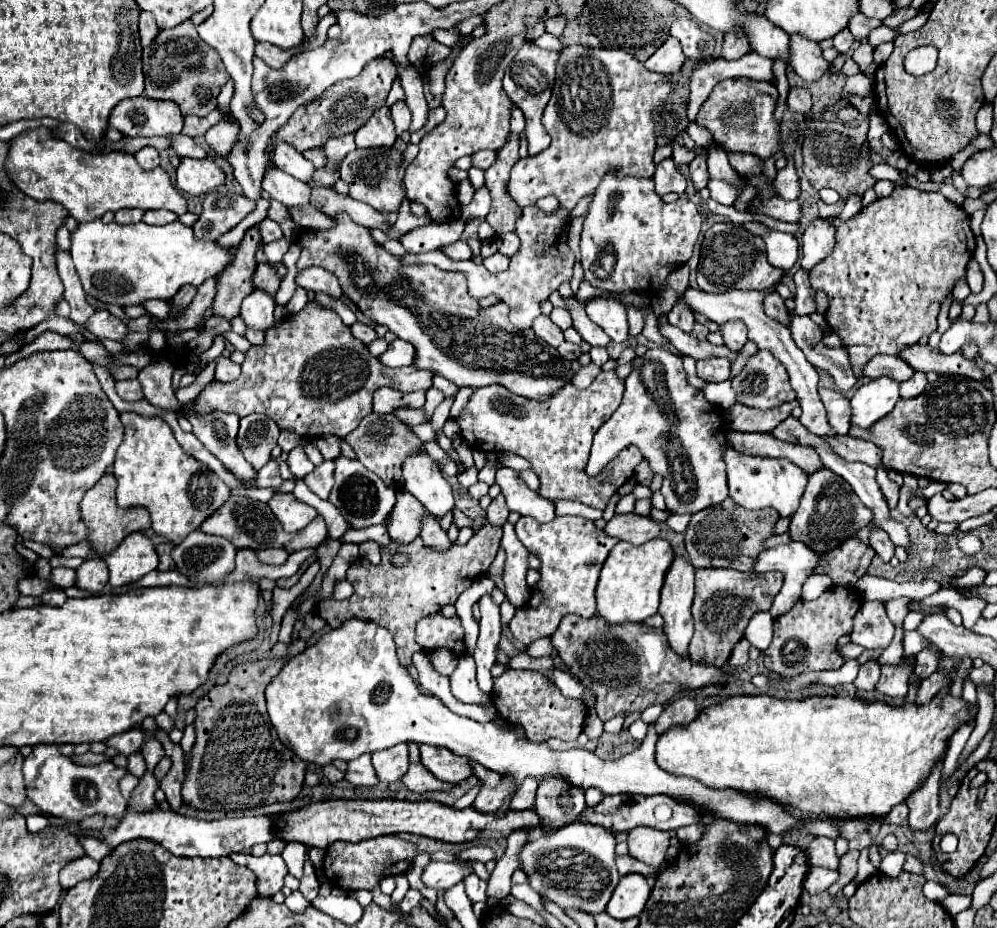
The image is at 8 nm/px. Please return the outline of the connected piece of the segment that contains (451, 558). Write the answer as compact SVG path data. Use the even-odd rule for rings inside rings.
M483 521L483 525L473 533L473 537L465 545L453 543L447 551L437 551L417 537L413 543L403 545L391 539L389 549L381 547L381 563L373 565L369 559L359 557L347 571L347 581L353 585L353 595L345 601L321 601L319 603L319 615L335 629L347 619L365 619L375 621L377 625L389 629L393 633L393 641L397 645L397 657L401 665L409 667L413 653L421 651L421 645L415 641L415 625L421 617L441 613L445 605L453 605L457 597L479 577L489 577L491 565L495 561L497 549L501 539L501 527L489 525ZM395 551L409 553L409 565L403 569L395 569L389 563L389 555Z

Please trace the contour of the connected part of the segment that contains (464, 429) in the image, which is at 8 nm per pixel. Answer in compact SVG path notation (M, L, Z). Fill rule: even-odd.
M601 371L587 389L577 389L569 383L561 393L557 393L557 397L553 397L553 401L543 403L513 395L501 385L487 385L473 391L457 423L461 427L461 437L471 449L481 449L485 453L509 451L527 459L541 481L537 491L541 497L549 501L571 499L589 507L605 509L609 497L633 477L637 463L643 459L641 451L629 445L599 477L587 477L585 473L593 435L617 411L623 391L625 383L615 371Z

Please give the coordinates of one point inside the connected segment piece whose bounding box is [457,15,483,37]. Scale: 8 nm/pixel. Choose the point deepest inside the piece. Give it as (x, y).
(468, 25)

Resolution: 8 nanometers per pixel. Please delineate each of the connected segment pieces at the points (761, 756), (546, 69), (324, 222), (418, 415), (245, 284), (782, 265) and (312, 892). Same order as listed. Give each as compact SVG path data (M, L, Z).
M949 693L935 695L929 703L925 705L917 705L917 703L903 703L899 707L891 707L883 701L859 701L853 697L807 697L807 699L775 699L769 695L733 695L727 697L707 709L703 709L695 721L691 721L689 725L675 725L671 729L667 729L659 741L657 741L657 751L655 751L655 761L657 765L673 775L683 775L683 777L691 777L695 781L701 781L705 787L711 789L737 789L743 793L759 793L763 797L775 799L775 801L783 801L783 805L793 805L795 809L803 811L803 813L825 813L827 817L885 817L895 805L903 803L915 789L919 789L923 785L923 781L931 775L933 767L945 757L949 739L953 737L953 733L965 725L975 721L977 717L977 707L969 707L961 697L953 697Z
M527 41L519 53L513 57L513 61L509 63L509 69L505 71L503 77L503 89L509 95L509 99L523 111L525 121L527 121L527 129L525 129L525 137L529 141L529 155L537 155L541 151L545 151L549 147L549 133L545 131L543 123L541 123L541 115L545 105L551 99L551 89L555 83L555 67L557 67L557 59L559 55L547 49L537 47L533 41Z
M310 203L301 209L288 209L293 221L301 228L329 229L335 226L335 221L318 211Z
M402 408L394 412L395 416L409 426L427 423L423 408L408 409Z
M253 225L245 231L243 241L233 253L233 261L229 267L221 273L217 281L217 297L213 303L213 313L223 315L225 319L231 319L239 313L239 305L249 295L253 287L253 273L257 267L255 253L261 243L259 227Z
M767 229L765 235L761 235L763 243L765 243L765 253L769 257L769 263L777 269L789 271L797 257L799 257L799 243L793 235L789 233L781 233L775 229Z
M311 861L305 863L305 873L301 877L301 887L299 891L305 895L307 901L313 901L317 897L317 891L319 891L319 879L315 875L315 869L311 865Z

